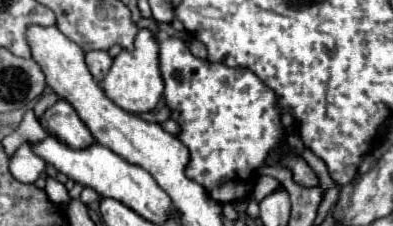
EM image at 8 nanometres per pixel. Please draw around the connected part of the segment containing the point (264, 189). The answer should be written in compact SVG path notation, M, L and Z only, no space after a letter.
M263 175L263 177L257 179L251 197L259 203L259 201L263 201L263 197L267 197L267 193L275 193L275 189L283 189L283 183L279 179L275 179L275 177Z

